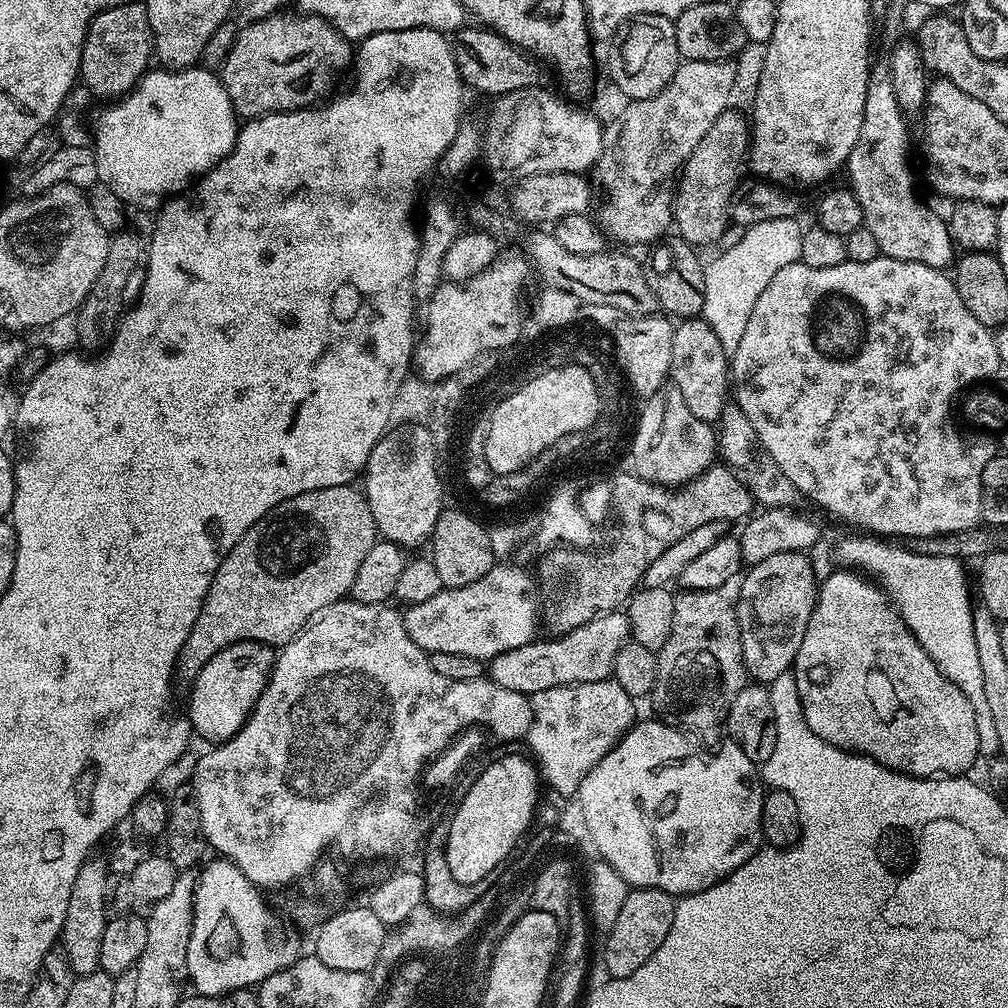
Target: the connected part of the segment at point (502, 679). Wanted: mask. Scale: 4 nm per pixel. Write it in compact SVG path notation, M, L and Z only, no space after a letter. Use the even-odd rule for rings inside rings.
M623 611L606 612L603 616L596 616L586 626L573 632L567 632L559 638L548 640L533 639L531 644L523 644L514 650L506 650L502 654L493 656L490 661L490 679L506 690L533 694L538 691L550 690L554 687L566 687L571 684L592 683L607 680L613 675L618 654L630 640L628 617Z

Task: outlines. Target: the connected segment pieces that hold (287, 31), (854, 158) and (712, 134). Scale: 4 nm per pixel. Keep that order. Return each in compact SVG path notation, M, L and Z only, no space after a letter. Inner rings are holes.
M273 14L262 20L245 23L246 26L237 34L224 65L218 68L220 82L236 110L237 117L255 118L273 114L291 114L319 105L333 91L331 88L336 75L347 64L349 67L353 63L353 45L333 24L327 24L320 16L284 15Z
M873 63L869 69L866 106L863 107L862 129L859 130L858 142L851 151L846 165L846 173L850 181L849 187L862 206L865 227L877 239L881 255L900 261L920 261L931 268L945 269L953 263L956 247L949 234L947 221L928 207L924 206L915 196L912 178L908 168L908 132L906 130L906 114L896 100L891 80L890 68L887 63Z
M730 106L718 114L718 122L710 126L706 138L690 154L684 164L676 185L676 198L672 202L672 218L675 231L680 231L679 239L691 244L693 249L701 250L707 244L719 245L724 231L730 227L732 201L740 184L740 167L745 167L750 147L750 120ZM737 187L737 188L736 188Z

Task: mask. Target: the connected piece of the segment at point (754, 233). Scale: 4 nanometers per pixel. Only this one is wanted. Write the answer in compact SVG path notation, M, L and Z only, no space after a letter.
M787 216L749 224L744 228L742 242L716 254L706 264L702 319L710 325L714 334L718 334L725 352L731 354L738 350L738 342L742 342L742 334L746 334L746 322L750 322L750 314L758 298L762 298L762 290L770 286L780 270L799 261L805 229L800 228L798 221Z

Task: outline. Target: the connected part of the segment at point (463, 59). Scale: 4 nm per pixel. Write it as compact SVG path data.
M465 27L462 32L464 44L472 51L472 56L461 55L458 60L460 78L471 91L473 88L476 92L485 92L486 95L492 96L491 98L499 98L514 90L534 88L541 83L540 72L536 69L537 61L529 53L494 31L475 27Z

